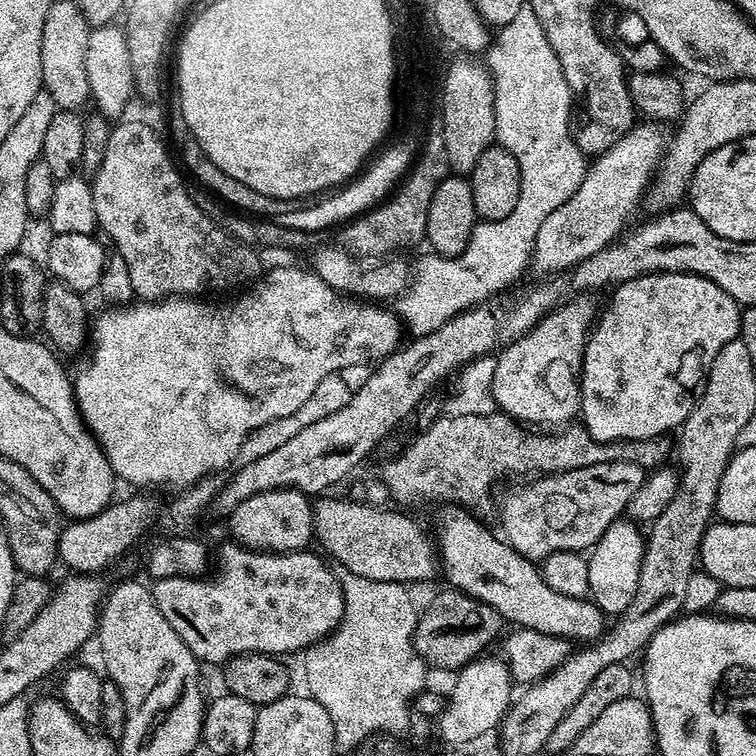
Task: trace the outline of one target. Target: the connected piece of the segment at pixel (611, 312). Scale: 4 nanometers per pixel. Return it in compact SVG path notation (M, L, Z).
M656 272L653 276L640 276L636 280L631 280L625 284L615 285L612 301L608 305L603 305L594 327L588 334L588 340L584 344L584 361L578 370L578 379L580 381L580 410L579 419L582 426L598 442L607 444L618 444L621 440L655 440L663 437L664 432L679 429L680 425L686 422L686 418L694 410L694 406L700 400L702 390L706 386L706 378L710 366L714 362L718 350L726 346L726 342L737 339L740 334L740 313L741 305L736 303L726 290L714 286L701 276L695 276L689 272Z

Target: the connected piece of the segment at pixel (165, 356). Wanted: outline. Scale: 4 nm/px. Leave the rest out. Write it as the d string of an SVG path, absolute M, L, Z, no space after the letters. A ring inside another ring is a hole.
M295 266L288 269L270 269L265 271L263 275L247 289L249 292L246 293L245 296L238 297L233 304L207 304L209 301L204 298L165 298L155 302L133 302L127 306L112 306L107 309L109 312L102 313L97 320L95 317L94 323L90 328L90 349L92 348L92 357L77 370L76 376L74 372L74 399L88 431L96 437L96 443L100 445L100 449L104 452L104 457L108 459L113 473L115 473L119 479L121 476L126 483L137 484L137 486L140 487L137 489L140 490L152 490L148 488L188 489L203 479L204 476L219 473L219 468L226 467L230 462L232 464L233 461L237 459L239 448L242 446L243 440L246 439L252 431L258 430L260 426L266 426L267 423L274 422L275 419L286 418L288 415L294 414L294 412L310 398L314 392L314 388L318 386L318 382L321 382L322 378L326 378L327 375L332 373L343 373L345 371L344 368L352 368L355 364L364 364L367 360L379 362L383 360L385 356L391 356L393 352L401 347L402 339L400 340L400 332L402 333L402 321L395 311L389 310L389 312L387 312L387 310L384 309L387 307L381 306L379 303L365 302L363 299L353 298L351 295L337 292L336 289L331 288L329 284L322 282L322 278L318 278L315 272L309 270L307 267L304 268Z

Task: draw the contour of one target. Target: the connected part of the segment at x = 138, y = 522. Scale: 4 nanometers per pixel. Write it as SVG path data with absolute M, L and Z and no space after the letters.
M136 494L129 500L113 502L98 514L85 520L65 523L60 530L60 540L56 543L59 563L76 574L100 574L107 564L112 564L148 527L156 516L156 504L151 495Z

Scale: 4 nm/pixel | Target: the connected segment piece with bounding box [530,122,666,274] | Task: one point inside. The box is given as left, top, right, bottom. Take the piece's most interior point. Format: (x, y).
(614, 184)

